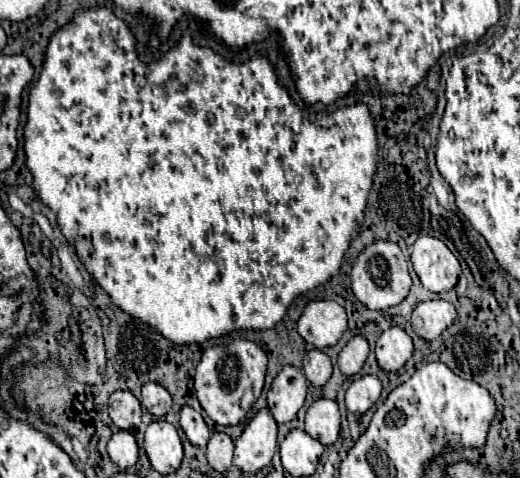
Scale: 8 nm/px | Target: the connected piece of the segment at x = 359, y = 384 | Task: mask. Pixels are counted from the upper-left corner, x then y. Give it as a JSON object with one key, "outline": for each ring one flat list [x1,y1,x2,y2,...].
{"outline":[[376,375,356,377,346,391,346,407,352,413,366,413,380,397,382,385]]}

